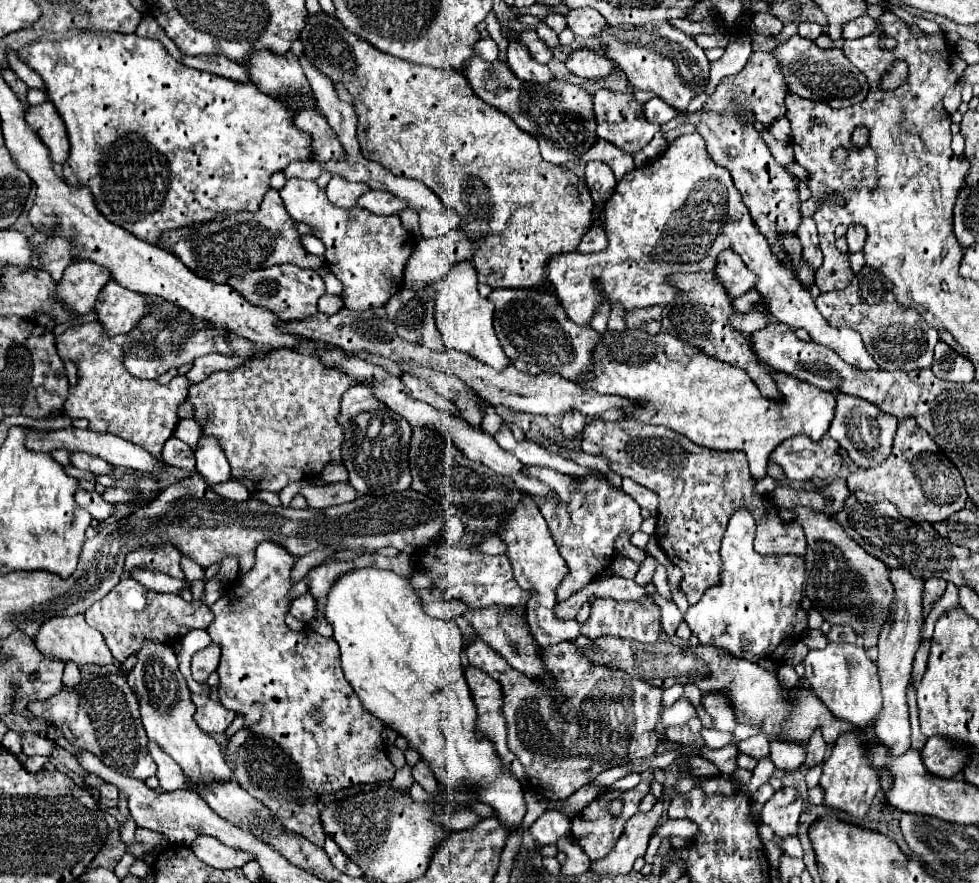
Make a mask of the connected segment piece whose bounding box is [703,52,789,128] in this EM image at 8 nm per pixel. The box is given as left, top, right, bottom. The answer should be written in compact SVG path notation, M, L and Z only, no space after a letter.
M753 52L747 66L735 74L735 76L725 76L719 86L715 88L713 96L709 96L709 100L705 102L703 108L715 112L715 114L721 114L725 112L729 106L735 106L735 104L741 104L749 110L753 110L755 118L765 126L769 128L775 120L783 118L787 108L785 108L785 96L789 94L789 90L785 88L785 74L783 74L783 68L777 64L777 60L773 60L773 54L771 52Z

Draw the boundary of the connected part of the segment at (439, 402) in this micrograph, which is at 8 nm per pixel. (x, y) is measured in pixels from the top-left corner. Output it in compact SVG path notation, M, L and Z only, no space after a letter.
M403 374L403 376L401 376L401 382L405 384L405 390L409 392L409 396L427 402L427 404L433 406L433 408L441 408L443 412L453 412L453 416L461 416L461 414L457 412L457 406L455 406L451 400L439 396L439 394L437 394L435 390L431 390L423 380L419 380L419 378L411 376L411 374Z

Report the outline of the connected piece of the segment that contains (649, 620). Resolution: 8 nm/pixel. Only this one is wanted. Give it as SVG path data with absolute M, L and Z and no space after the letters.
M647 594L635 602L623 602L623 600L617 602L613 598L597 598L591 604L589 620L581 624L581 634L587 636L589 640L615 636L615 638L629 638L629 640L653 644L661 636L661 620L659 618L661 618L661 608L655 604L655 598L651 594Z

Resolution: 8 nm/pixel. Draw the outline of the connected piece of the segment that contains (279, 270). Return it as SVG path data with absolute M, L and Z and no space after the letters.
M277 264L265 270L233 276L227 280L227 284L243 294L251 304L271 310L281 320L301 320L305 316L311 316L313 312L317 312L317 300L325 294L325 284L313 270L293 264Z

